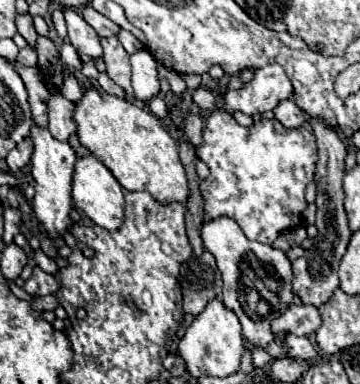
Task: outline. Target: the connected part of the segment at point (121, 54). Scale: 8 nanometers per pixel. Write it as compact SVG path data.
M103 37L101 39L101 47L103 47L103 59L107 65L107 75L125 89L127 93L127 101L135 101L135 93L131 87L131 63L129 63L129 55L123 49L123 45L119 43L119 39L113 37Z

